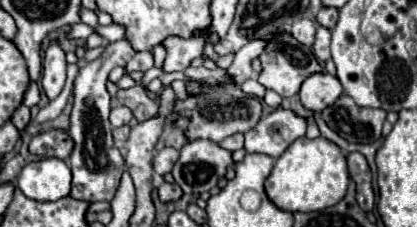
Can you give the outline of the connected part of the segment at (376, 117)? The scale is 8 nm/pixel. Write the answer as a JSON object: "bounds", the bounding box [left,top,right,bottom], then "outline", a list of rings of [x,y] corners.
{"bounds":[322,94,386,144],"outline":[[[342,94],[334,106],[322,110],[322,118],[344,140],[370,144],[382,136],[386,112],[378,108],[360,108],[350,96]]]}

